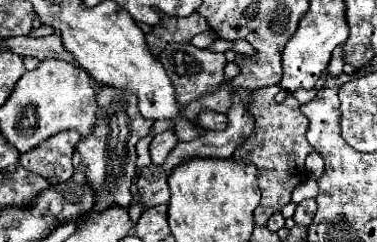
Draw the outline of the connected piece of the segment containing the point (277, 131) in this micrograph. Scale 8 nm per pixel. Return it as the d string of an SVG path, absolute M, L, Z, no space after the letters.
M279 85L253 91L249 111L255 117L255 131L251 139L247 139L247 143L243 143L243 147L239 147L239 151L233 155L235 159L249 159L259 167L261 203L255 209L255 223L267 223L273 213L281 211L283 205L291 201L293 189L305 179L305 159L313 151L305 139L309 119L299 111L299 103L293 95L287 95L281 103L277 103L275 95L279 91Z

